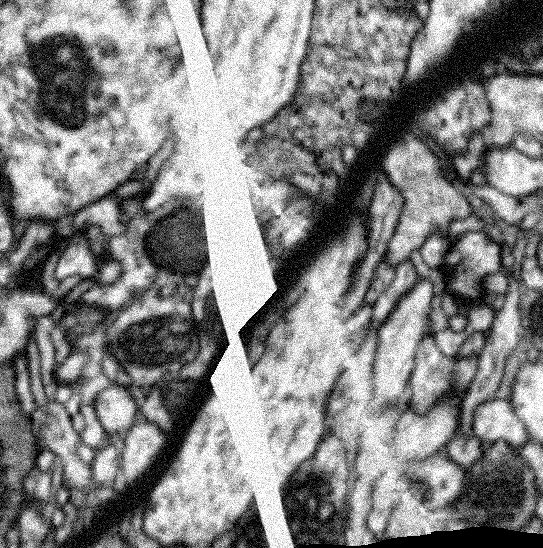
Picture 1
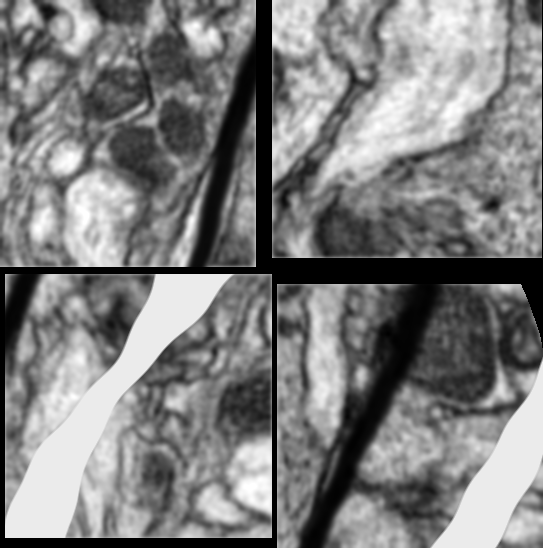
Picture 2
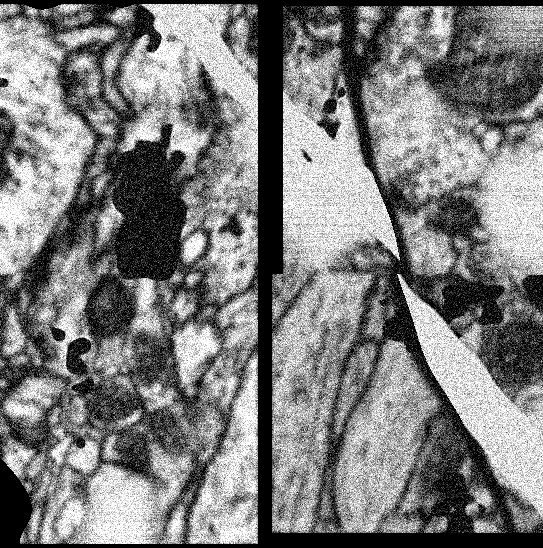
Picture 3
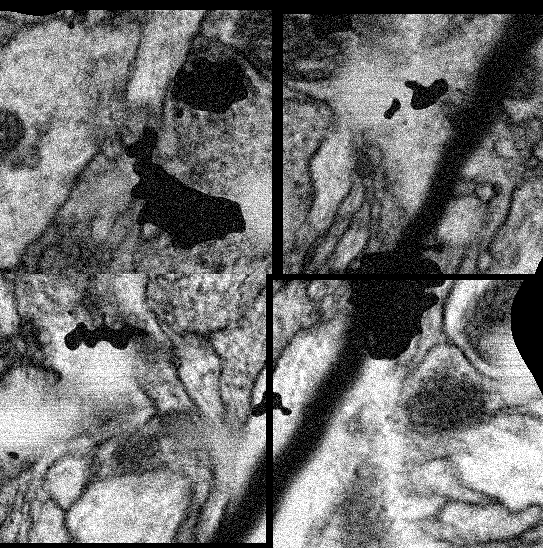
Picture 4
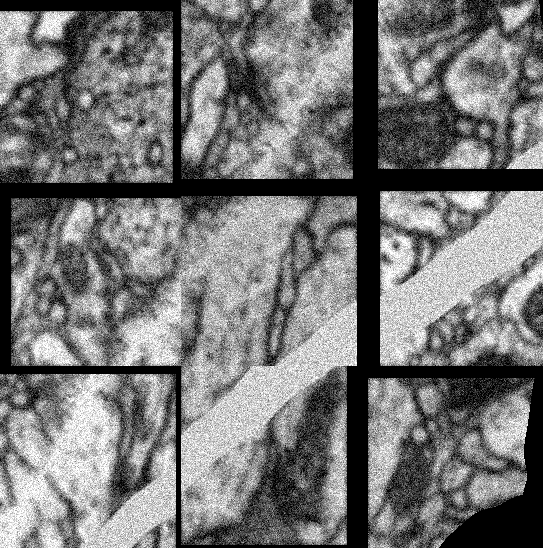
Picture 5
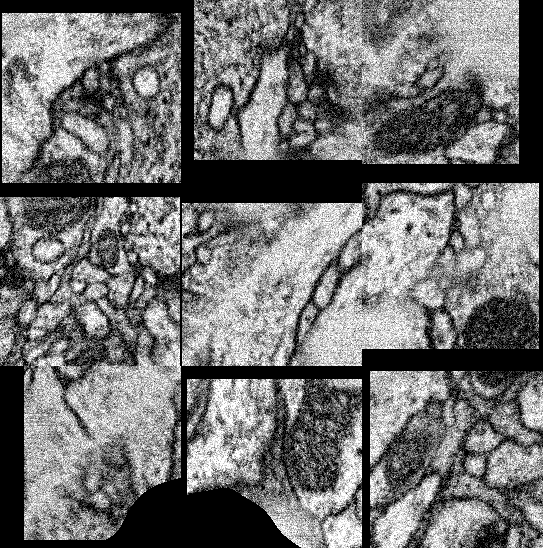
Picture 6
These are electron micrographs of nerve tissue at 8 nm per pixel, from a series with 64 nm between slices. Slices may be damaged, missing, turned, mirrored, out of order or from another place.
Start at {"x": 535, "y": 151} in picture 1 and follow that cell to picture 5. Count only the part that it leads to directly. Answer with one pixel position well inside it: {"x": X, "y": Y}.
{"x": 465, "y": 126}

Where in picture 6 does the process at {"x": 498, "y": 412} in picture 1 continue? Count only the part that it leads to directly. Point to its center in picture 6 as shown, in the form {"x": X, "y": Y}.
{"x": 506, "y": 420}

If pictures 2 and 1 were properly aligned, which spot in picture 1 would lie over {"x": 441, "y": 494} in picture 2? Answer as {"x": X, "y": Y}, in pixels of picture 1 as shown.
{"x": 493, "y": 164}

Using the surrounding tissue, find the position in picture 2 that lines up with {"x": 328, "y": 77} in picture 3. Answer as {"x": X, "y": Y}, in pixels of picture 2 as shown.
{"x": 295, "y": 369}

